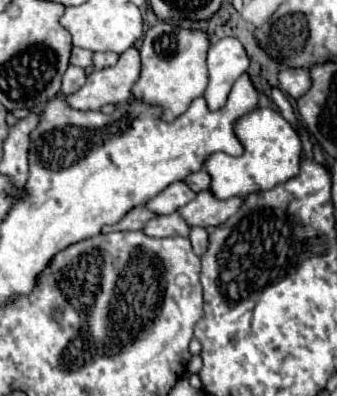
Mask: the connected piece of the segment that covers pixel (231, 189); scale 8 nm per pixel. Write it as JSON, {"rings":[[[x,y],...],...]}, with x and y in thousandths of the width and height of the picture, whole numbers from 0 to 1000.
{"rings":[[[760,273],[694,313],[694,338],[724,369],[724,389],[694,399],[665,384],[641,384],[605,404],[611,434],[623,439],[623,485],[647,505],[671,505],[688,495],[736,495],[742,485],[801,480],[819,465],[837,465],[884,439],[896,364],[872,323],[837,298],[825,278],[807,273]]]}

